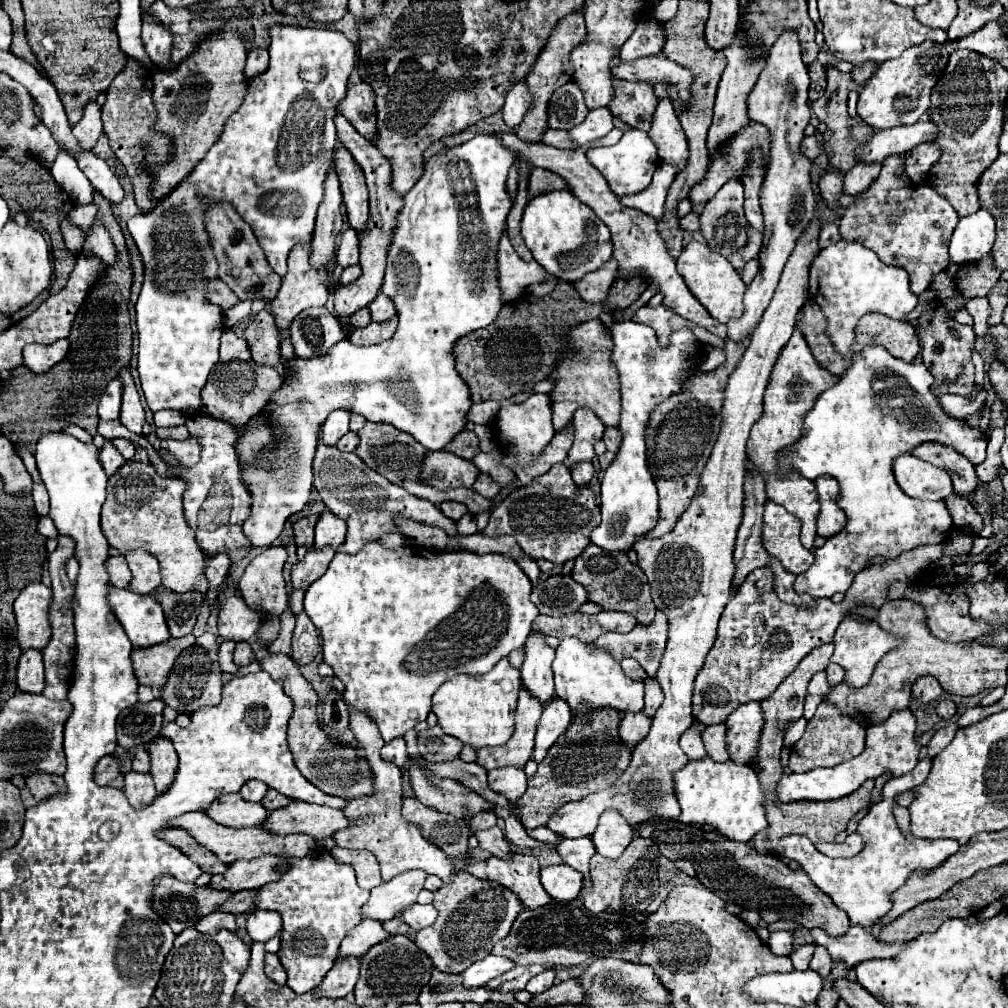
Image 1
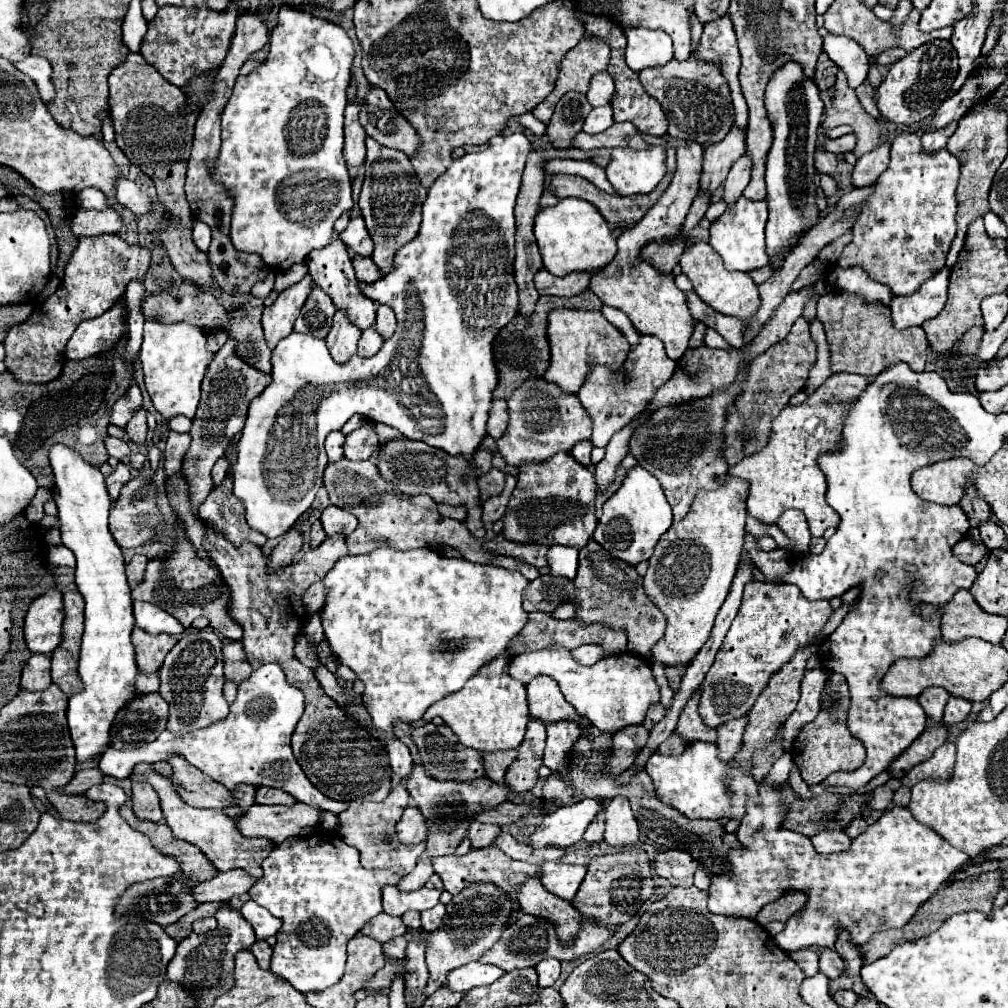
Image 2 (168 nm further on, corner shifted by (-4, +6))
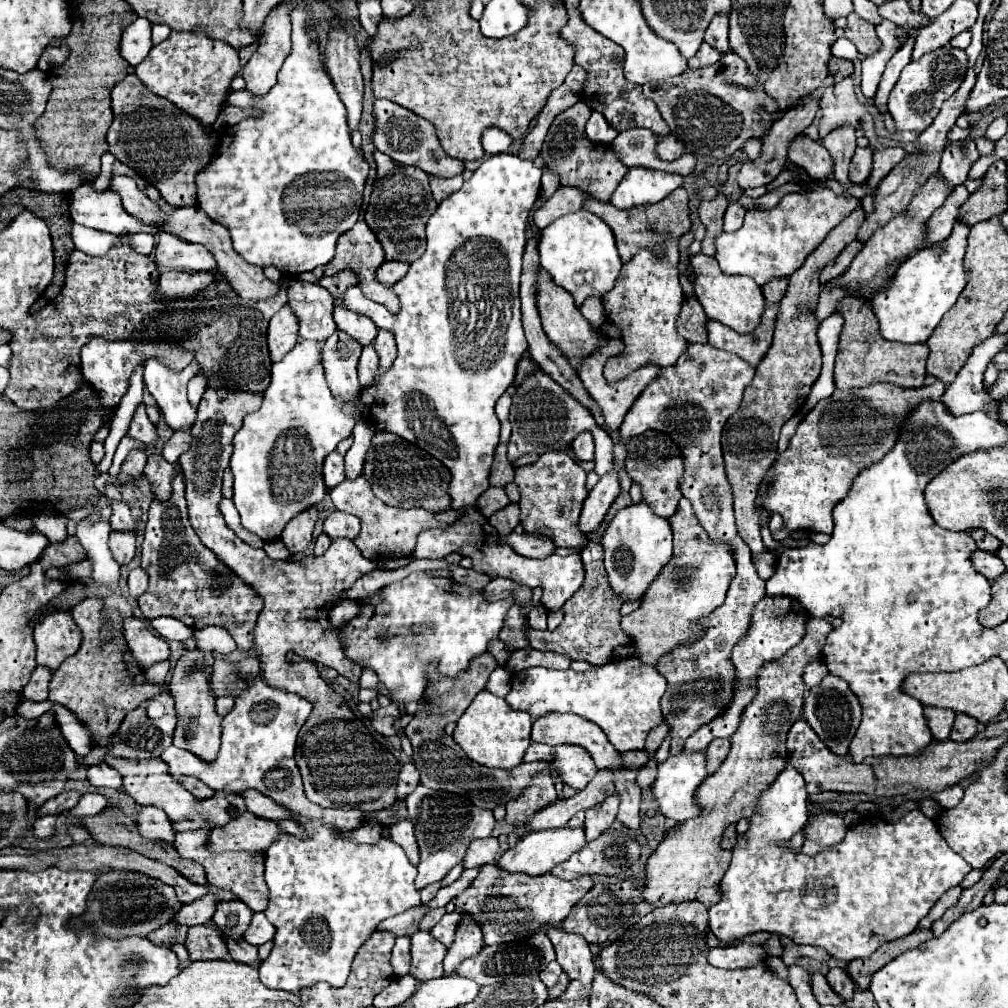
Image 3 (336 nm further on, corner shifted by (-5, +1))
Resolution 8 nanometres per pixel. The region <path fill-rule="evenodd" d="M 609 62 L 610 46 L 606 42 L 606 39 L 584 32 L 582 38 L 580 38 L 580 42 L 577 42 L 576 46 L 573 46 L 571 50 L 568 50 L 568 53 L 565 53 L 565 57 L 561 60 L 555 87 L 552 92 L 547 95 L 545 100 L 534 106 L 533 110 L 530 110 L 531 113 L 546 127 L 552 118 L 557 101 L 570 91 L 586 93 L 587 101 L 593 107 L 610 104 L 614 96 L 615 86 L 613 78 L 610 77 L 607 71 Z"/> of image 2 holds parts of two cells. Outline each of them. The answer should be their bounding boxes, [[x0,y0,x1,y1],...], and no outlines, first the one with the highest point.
[[530,32,610,127],[586,71,614,107]]

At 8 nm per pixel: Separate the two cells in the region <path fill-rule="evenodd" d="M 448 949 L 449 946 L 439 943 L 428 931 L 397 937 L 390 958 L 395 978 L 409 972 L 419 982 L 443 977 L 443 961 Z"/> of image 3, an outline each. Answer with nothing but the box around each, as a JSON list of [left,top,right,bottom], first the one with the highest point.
[[410,931,449,982],[390,936,411,978]]

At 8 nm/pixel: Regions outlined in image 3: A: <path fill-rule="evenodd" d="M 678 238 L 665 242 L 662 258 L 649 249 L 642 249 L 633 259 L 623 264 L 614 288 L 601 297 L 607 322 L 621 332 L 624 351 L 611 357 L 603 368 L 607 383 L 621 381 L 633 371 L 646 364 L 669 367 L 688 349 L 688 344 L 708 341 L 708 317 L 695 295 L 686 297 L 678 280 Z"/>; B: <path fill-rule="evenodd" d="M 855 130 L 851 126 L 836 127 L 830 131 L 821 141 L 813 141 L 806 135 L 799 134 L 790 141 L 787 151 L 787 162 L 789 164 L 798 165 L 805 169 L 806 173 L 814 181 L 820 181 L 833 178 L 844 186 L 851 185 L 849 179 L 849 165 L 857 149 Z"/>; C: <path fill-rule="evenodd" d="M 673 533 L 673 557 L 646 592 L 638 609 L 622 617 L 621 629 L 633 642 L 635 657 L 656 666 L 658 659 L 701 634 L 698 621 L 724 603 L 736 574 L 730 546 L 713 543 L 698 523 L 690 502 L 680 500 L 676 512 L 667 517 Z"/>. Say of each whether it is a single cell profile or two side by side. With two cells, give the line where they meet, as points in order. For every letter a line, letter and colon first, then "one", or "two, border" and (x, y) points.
A: two, border (685, 296), (674, 323), (675, 330), (687, 344)
B: two, border (820, 141), (832, 160), (833, 177)
C: one

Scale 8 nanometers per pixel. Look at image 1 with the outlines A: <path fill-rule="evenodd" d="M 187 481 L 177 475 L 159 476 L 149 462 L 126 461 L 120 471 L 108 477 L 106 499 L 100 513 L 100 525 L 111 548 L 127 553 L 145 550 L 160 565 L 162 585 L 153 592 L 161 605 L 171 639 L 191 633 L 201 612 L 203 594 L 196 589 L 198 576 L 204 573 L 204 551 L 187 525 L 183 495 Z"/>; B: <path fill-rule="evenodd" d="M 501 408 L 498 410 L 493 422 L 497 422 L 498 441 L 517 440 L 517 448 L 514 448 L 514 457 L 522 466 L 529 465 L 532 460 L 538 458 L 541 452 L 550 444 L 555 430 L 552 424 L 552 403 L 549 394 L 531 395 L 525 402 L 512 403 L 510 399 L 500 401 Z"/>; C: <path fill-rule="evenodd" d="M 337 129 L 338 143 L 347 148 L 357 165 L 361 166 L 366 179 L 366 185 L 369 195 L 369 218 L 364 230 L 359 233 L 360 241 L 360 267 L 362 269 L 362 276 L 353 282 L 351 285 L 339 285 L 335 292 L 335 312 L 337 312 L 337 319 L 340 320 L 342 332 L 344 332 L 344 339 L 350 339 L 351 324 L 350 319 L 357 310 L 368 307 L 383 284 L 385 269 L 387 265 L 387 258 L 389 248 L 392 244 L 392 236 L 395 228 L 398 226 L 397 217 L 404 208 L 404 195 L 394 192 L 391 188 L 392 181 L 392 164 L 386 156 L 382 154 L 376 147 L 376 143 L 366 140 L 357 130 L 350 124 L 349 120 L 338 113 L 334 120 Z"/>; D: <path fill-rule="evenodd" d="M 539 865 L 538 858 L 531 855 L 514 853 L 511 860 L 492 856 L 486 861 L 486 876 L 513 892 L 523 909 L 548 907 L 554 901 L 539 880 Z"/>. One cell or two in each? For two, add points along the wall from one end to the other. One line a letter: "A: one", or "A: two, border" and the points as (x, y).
A: two, border (161, 585), (179, 593), (195, 589)
B: one
C: one
D: one

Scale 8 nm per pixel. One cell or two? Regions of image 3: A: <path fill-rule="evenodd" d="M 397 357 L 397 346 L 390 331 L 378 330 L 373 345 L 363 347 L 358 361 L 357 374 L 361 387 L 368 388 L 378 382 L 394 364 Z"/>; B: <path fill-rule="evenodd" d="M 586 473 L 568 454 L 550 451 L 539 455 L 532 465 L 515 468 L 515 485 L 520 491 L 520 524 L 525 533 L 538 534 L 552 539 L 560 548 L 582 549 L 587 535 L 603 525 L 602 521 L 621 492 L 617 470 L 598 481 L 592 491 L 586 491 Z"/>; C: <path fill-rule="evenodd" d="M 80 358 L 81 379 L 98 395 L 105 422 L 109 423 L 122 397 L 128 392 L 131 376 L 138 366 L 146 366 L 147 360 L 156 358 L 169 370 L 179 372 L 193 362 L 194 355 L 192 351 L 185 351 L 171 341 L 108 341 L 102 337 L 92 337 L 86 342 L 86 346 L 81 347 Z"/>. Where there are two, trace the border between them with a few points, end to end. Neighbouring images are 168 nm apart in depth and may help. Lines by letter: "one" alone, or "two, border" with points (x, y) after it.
A: two, border (373, 345), (373, 349), (378, 357), (377, 371), (374, 375), (375, 381)
B: two, border (589, 492), (583, 500), (577, 523), (577, 527), (586, 536)
C: one

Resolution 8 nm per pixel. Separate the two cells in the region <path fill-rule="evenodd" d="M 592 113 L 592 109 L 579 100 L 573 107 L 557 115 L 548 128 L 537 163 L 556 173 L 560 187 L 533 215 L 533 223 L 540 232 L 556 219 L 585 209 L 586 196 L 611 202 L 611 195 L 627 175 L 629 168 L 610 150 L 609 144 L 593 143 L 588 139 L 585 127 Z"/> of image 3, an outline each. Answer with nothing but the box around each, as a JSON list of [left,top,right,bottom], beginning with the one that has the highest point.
[[537,100,629,202],[533,187,586,232]]

